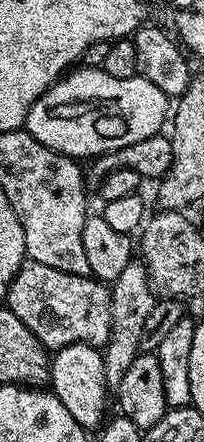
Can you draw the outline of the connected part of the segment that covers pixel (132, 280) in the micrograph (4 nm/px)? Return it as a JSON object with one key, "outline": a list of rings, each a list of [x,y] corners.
{"outline":[[[133,258],[118,274],[116,280],[111,281],[110,291],[112,301],[110,302],[110,338],[104,345],[104,365],[106,366],[106,382],[109,389],[119,388],[122,378],[126,378],[126,369],[130,367],[130,362],[140,355],[140,343],[142,334],[146,326],[146,318],[150,318],[150,310],[154,310],[157,302],[157,295],[152,291],[152,280],[148,276],[148,268],[139,259]]]}

